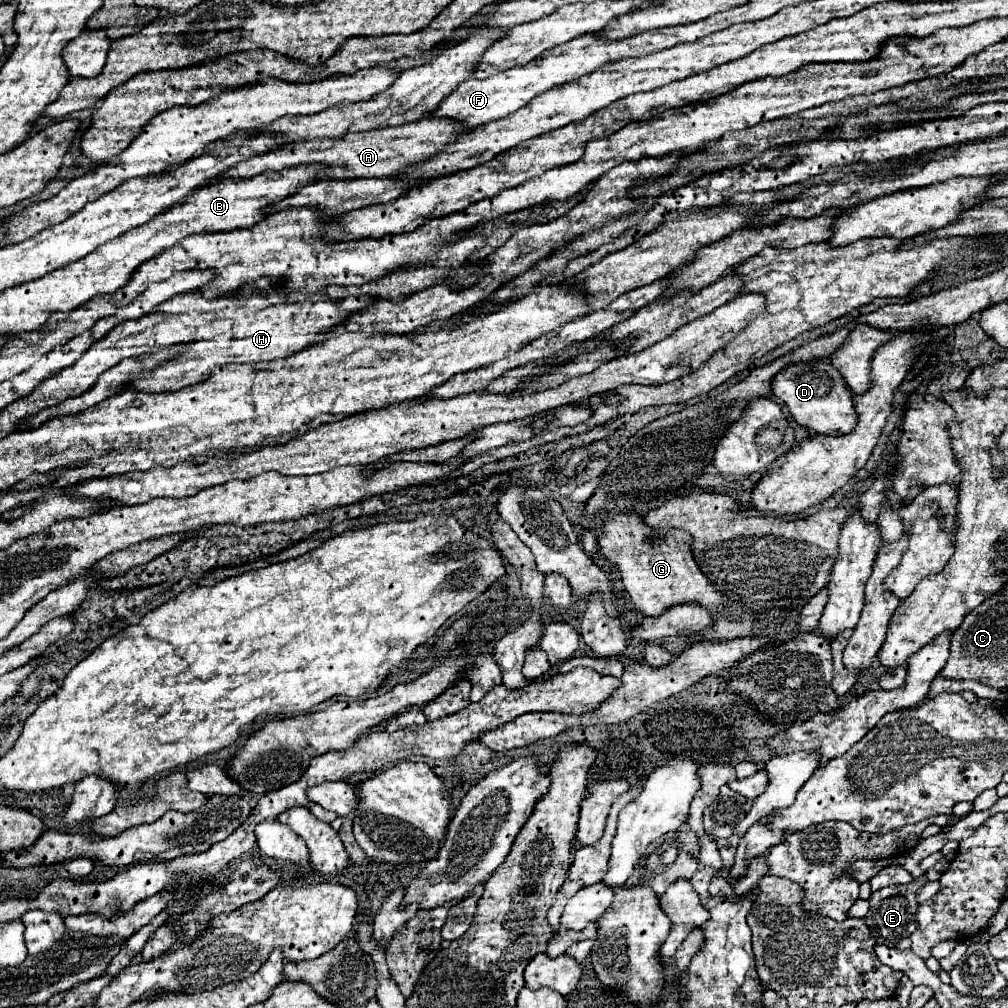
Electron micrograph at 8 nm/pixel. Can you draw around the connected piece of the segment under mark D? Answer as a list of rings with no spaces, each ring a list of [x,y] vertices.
[[[829,358],[785,366],[773,376],[771,394],[787,406],[791,418],[799,426],[805,426],[813,434],[849,434],[857,426],[853,392],[847,388],[841,374],[829,364]]]

